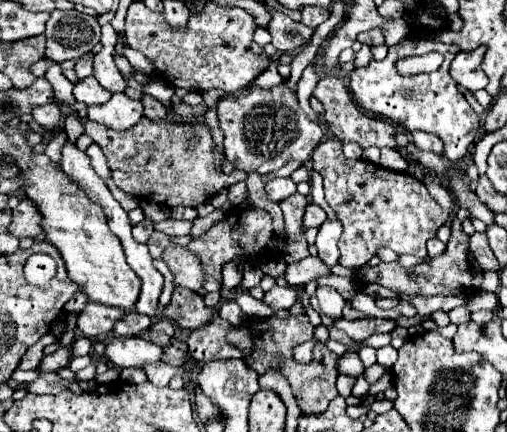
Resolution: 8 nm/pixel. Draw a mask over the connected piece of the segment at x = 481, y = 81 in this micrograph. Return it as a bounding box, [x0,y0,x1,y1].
[450,50,488,90]

